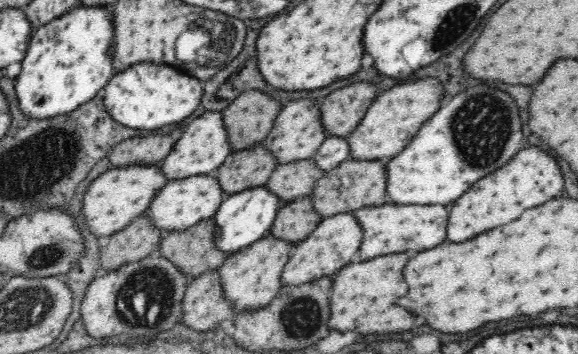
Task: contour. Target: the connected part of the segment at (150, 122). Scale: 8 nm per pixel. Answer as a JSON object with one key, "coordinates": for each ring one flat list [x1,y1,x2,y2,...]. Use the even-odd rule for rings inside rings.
{"coordinates":[[141,62,115,74,104,86,105,107,113,120,125,124,129,128,147,128,157,130,165,124,181,122,199,107,203,96,203,82,179,74,171,66,157,66,151,62],[143,94,143,96,141,96]]}

